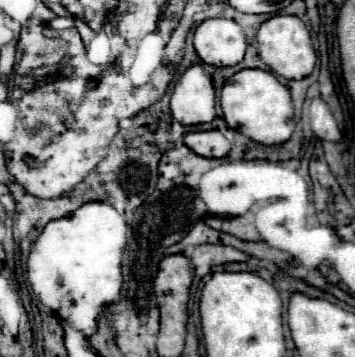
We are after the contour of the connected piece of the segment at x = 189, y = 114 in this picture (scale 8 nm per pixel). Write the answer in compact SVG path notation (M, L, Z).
M191 65L175 83L171 113L181 125L211 123L215 119L215 89L203 65Z

